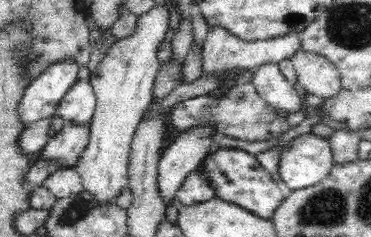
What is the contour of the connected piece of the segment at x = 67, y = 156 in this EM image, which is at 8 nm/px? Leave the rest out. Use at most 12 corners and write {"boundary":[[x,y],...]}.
{"boundary":[[64,123],[35,160],[76,168],[89,124]]}

